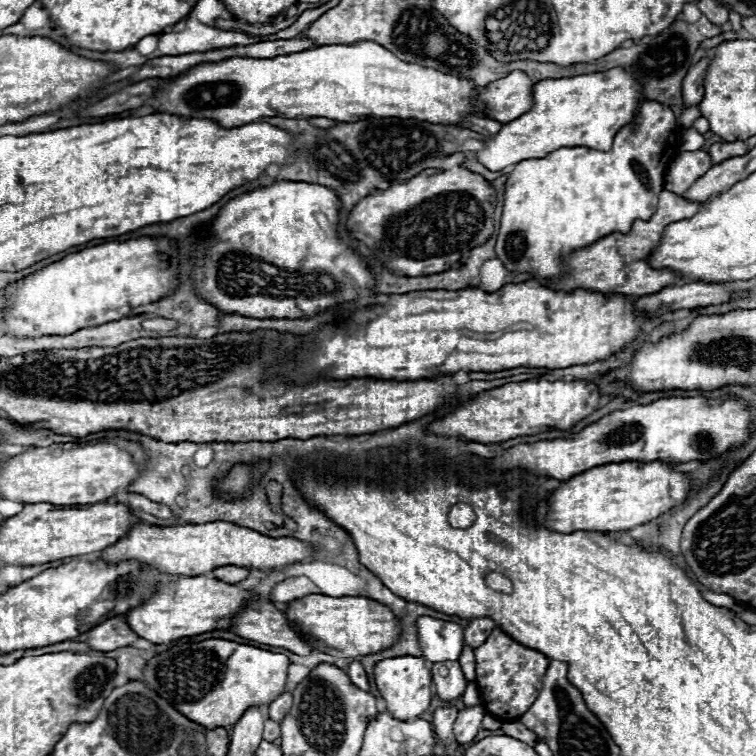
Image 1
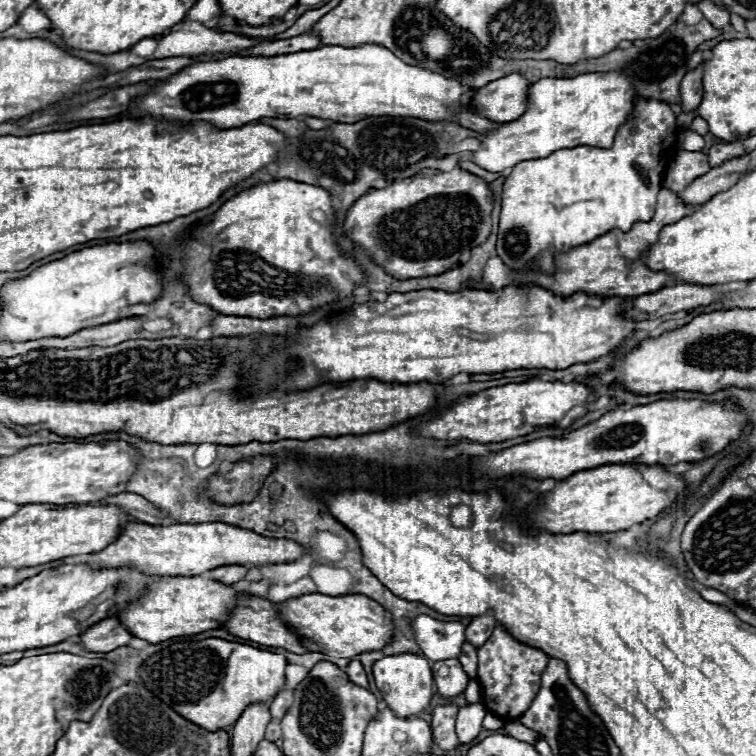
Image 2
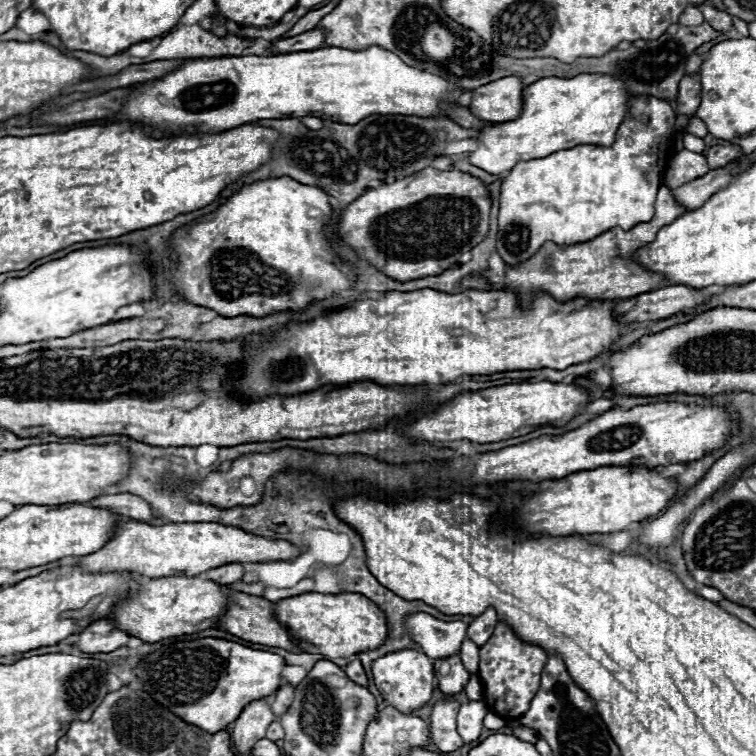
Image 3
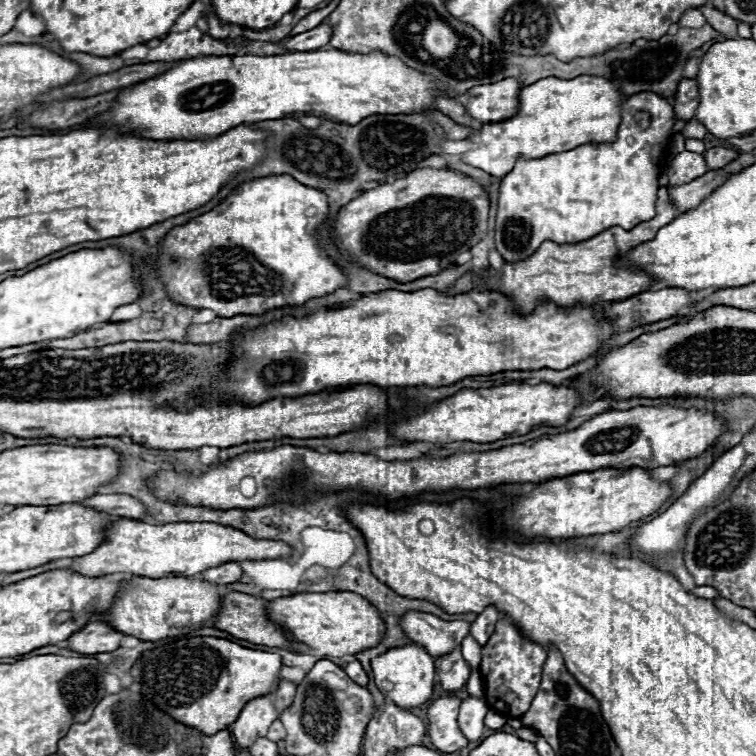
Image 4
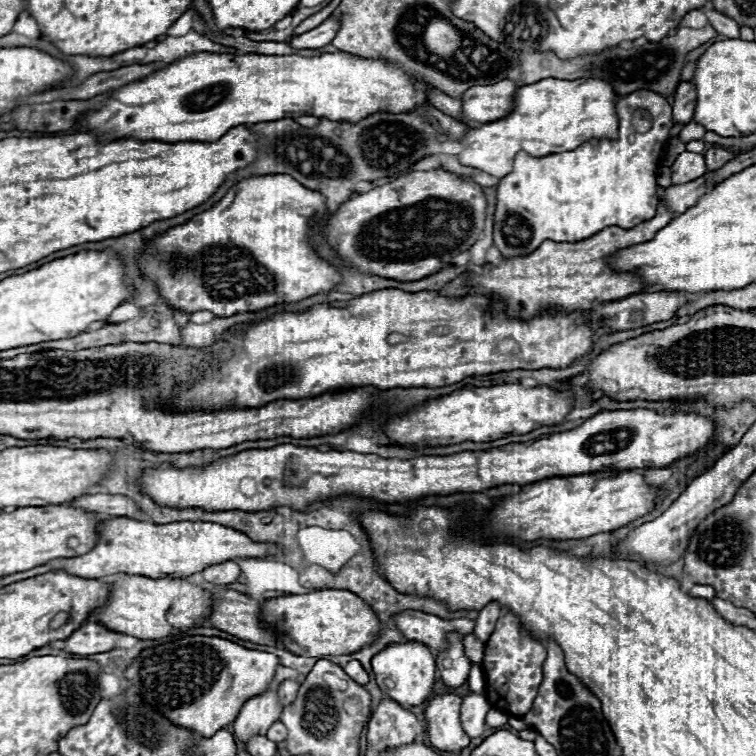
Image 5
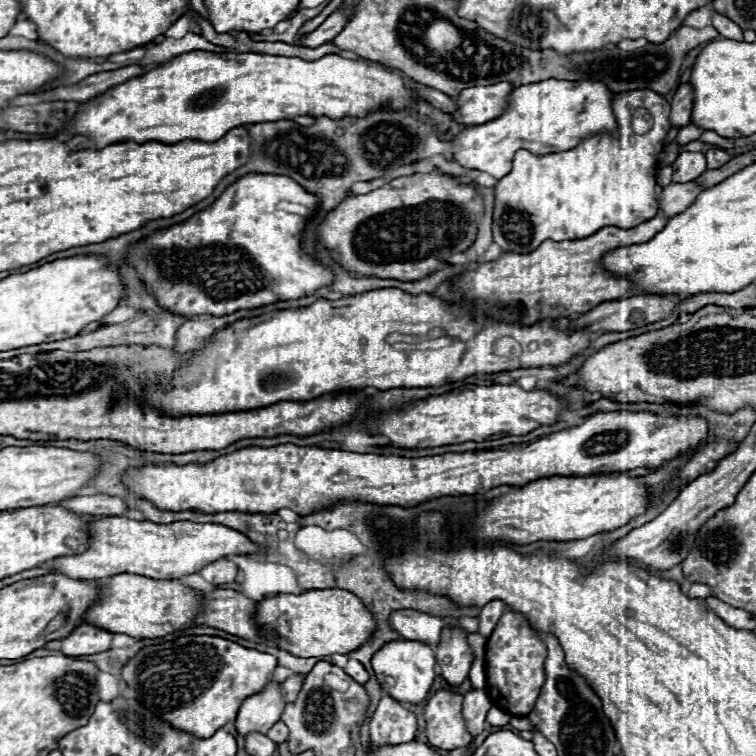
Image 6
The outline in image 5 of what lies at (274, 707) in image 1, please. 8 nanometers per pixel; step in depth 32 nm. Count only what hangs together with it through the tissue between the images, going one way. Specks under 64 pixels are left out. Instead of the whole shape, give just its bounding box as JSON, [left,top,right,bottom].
[278,680,300,706]

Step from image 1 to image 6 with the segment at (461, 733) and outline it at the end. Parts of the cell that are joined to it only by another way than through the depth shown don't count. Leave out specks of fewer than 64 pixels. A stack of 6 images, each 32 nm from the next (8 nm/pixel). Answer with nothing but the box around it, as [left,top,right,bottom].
[464,688,492,736]

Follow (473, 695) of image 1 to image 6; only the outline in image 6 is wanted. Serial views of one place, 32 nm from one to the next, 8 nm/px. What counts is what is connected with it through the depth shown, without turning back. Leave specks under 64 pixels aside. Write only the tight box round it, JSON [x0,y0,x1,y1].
[470,656,486,688]

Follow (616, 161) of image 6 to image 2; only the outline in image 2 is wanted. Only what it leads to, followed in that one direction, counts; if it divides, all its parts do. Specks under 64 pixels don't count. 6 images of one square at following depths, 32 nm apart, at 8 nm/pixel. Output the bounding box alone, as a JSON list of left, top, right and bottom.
[496,98,676,272]

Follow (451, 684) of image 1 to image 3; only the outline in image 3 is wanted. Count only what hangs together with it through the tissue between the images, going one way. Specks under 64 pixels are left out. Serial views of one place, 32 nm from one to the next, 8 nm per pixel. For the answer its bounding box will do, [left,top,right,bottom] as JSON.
[434,654,470,696]

